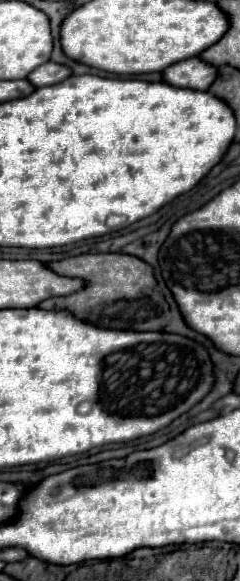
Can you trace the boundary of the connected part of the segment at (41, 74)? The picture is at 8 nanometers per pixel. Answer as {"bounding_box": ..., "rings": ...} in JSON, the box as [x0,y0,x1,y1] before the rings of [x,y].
{"bounding_box":[27,61,71,87],"rings":[[[49,61],[47,65],[41,65],[39,69],[35,69],[35,73],[31,73],[31,77],[27,77],[27,79],[35,81],[35,87],[45,87],[45,85],[61,83],[67,77],[71,77],[71,69],[69,67]]]}

